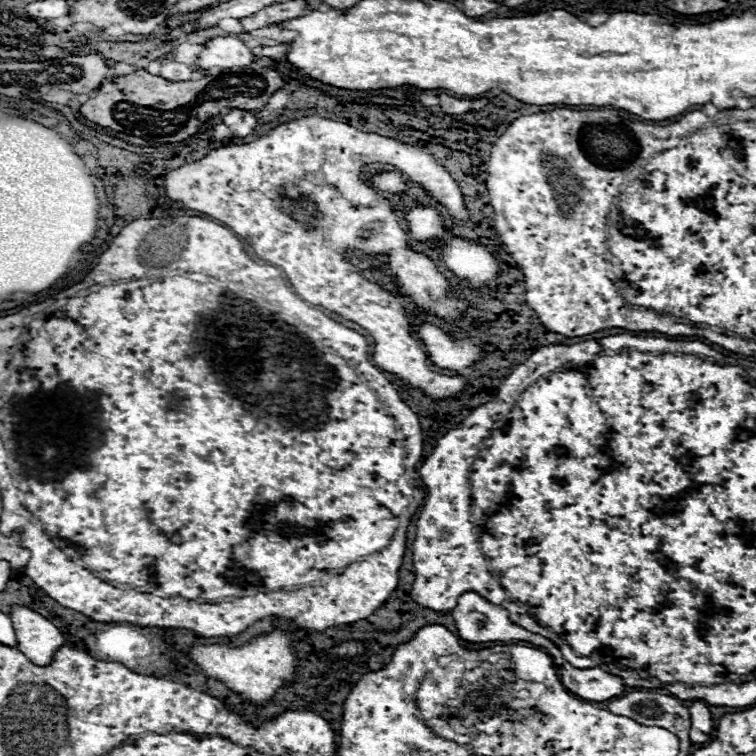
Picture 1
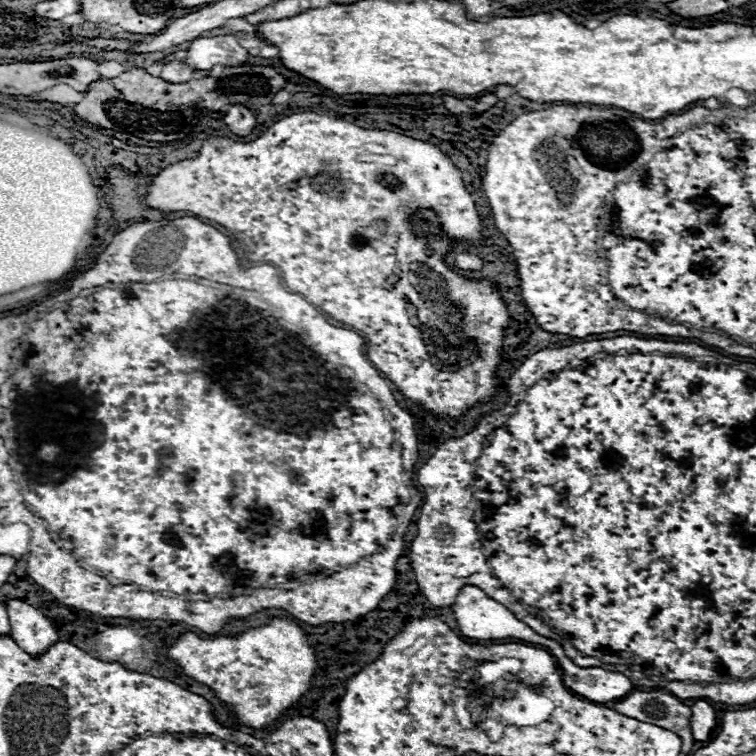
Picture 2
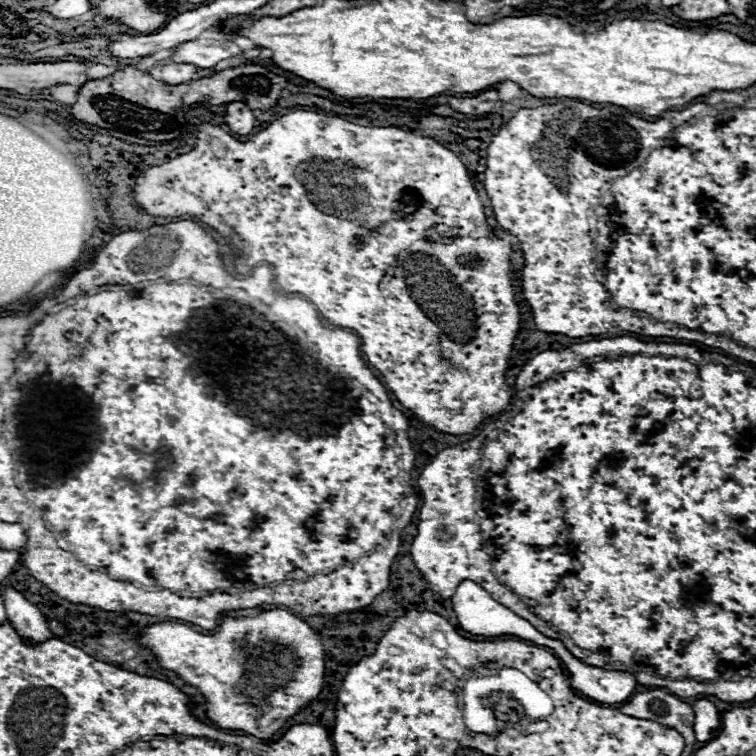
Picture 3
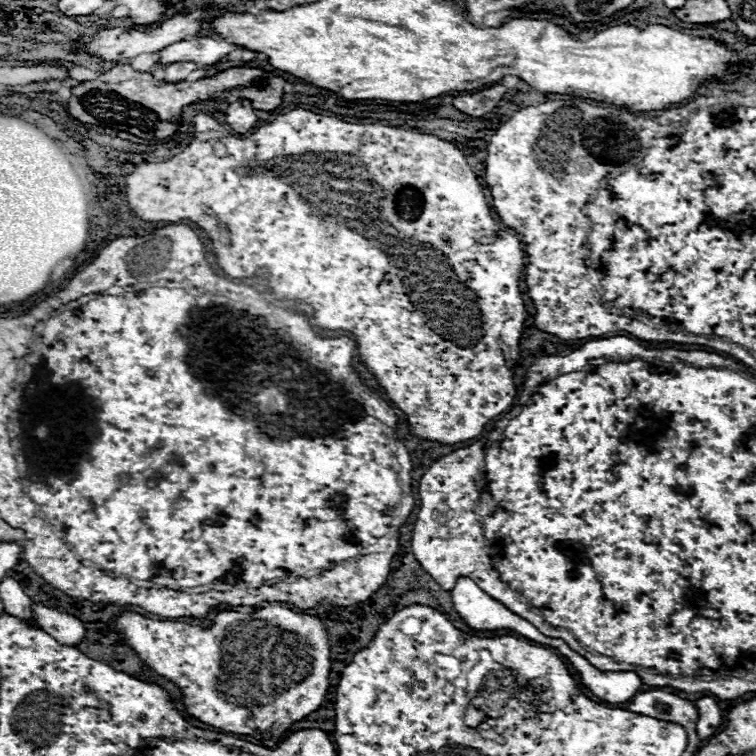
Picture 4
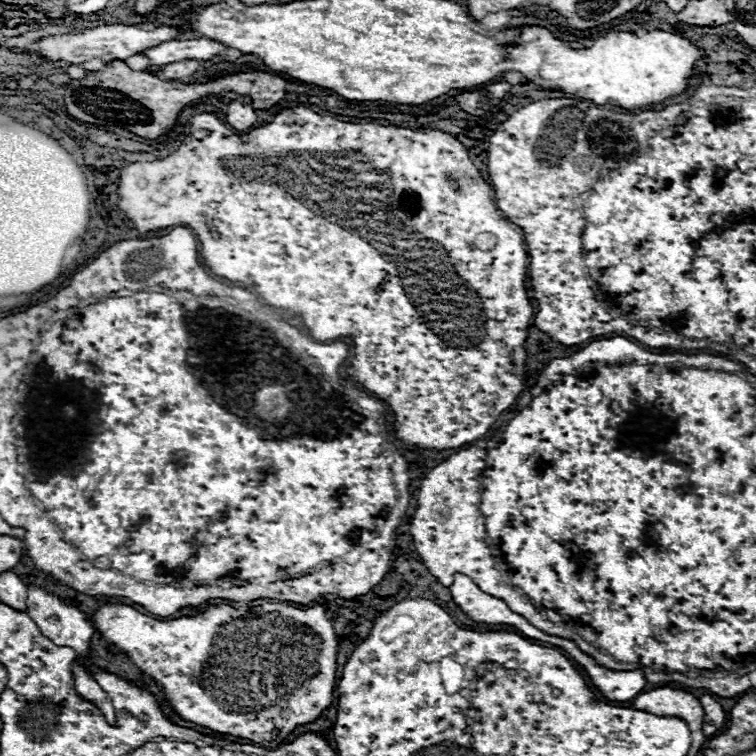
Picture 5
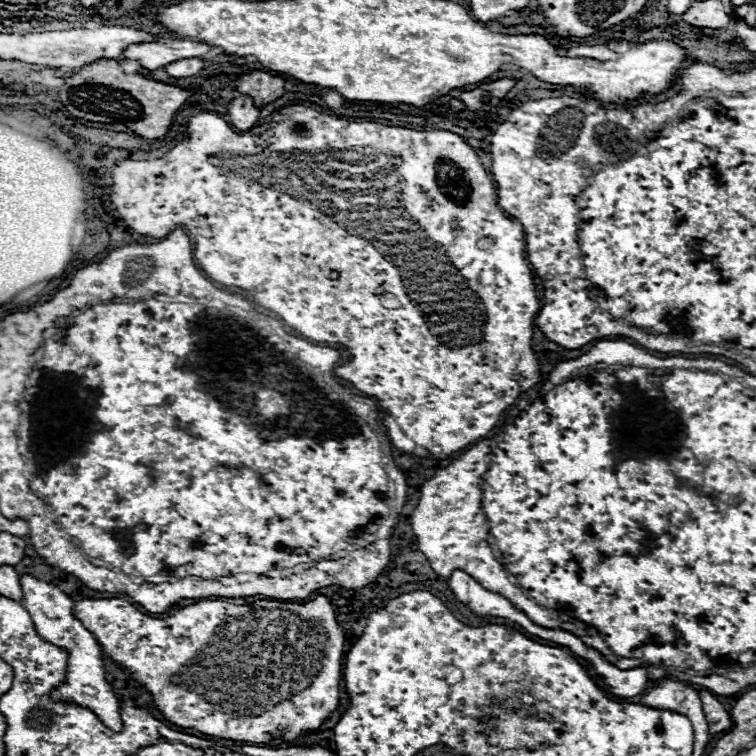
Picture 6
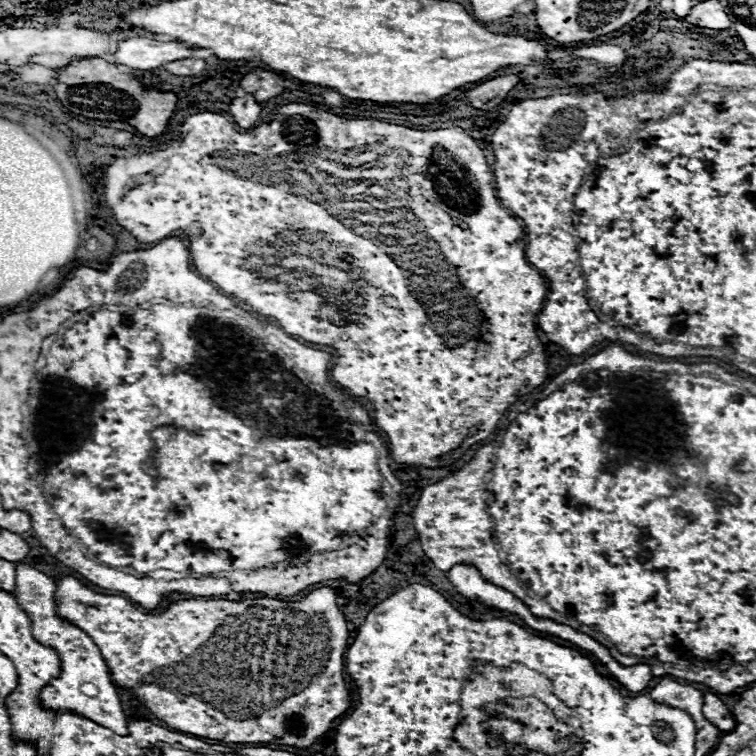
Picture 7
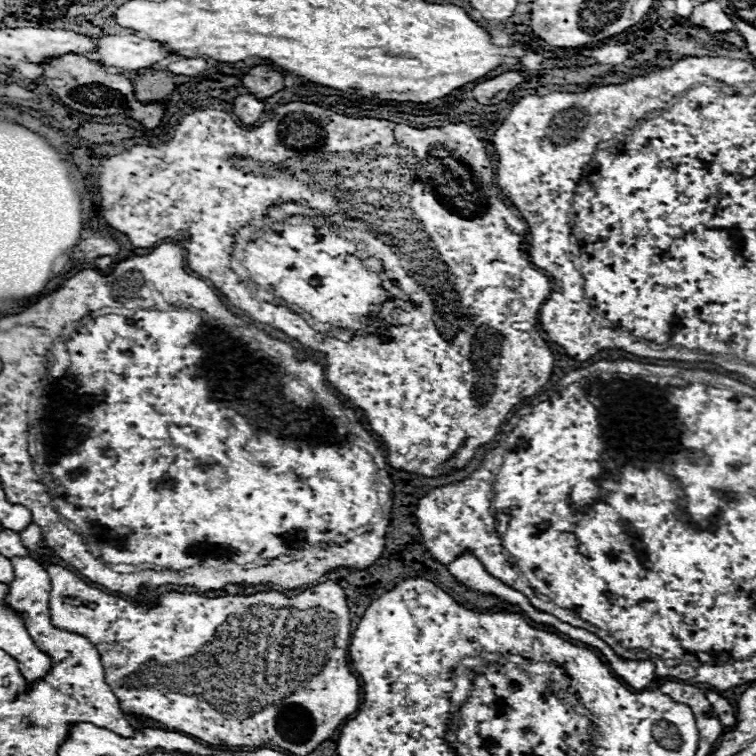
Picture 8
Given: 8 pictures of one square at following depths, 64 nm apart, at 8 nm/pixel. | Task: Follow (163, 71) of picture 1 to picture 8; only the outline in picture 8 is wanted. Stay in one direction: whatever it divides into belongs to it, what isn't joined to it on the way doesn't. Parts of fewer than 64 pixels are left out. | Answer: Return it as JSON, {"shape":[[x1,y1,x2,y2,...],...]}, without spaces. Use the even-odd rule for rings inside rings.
{"shape":[[180,58,176,62,170,62,168,70,180,76,198,76,206,70,206,60,204,58]]}

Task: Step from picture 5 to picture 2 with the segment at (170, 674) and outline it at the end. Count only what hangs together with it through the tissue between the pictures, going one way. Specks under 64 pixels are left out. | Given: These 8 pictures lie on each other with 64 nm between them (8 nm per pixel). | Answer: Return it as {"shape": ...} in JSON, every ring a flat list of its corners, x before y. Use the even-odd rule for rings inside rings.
{"shape":[[280,616,236,638,224,634,214,640,202,640,186,632,176,644,168,646,168,656,188,676,210,686,224,704,232,706,236,722,256,730,264,730,266,724,288,712,288,708,308,692,316,670,314,648,306,642,302,628]]}

